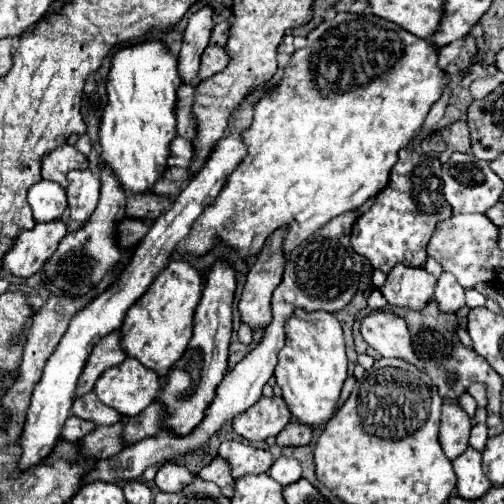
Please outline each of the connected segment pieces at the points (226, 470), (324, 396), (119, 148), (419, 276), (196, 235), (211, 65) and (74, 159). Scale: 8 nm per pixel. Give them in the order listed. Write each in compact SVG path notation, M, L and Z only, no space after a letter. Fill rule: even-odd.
M216 456L216 458L214 458L208 466L204 466L198 474L200 474L200 478L218 484L220 490L224 492L224 496L228 496L228 498L234 496L234 478L232 478L230 466L228 466L228 462L226 462L224 458Z
M294 312L286 324L286 346L278 352L274 370L292 416L312 428L322 428L338 408L340 390L348 376L348 358L340 322L328 312Z
M138 42L120 48L112 58L108 76L108 106L100 120L100 166L110 168L122 190L144 194L168 168L170 144L176 138L176 90L180 76L176 58L156 42Z
M396 264L382 286L382 294L392 306L402 306L410 310L422 310L434 296L436 278L424 268L408 268Z
M368 10L362 14L338 12L334 18L324 20L320 26L316 26L308 34L308 44L302 50L292 54L288 66L284 68L284 76L280 78L280 88L276 88L276 92L272 92L272 96L264 96L264 100L260 100L260 104L256 104L252 128L248 128L244 134L244 142L248 146L248 156L232 172L232 176L228 178L220 196L214 200L212 208L208 208L208 214L200 216L200 224L196 224L196 228L192 228L192 236L188 236L188 240L184 240L184 244L180 244L180 248L176 248L176 254L182 256L184 252L188 252L188 254L200 256L212 248L214 240L222 240L222 242L238 248L238 252L242 256L254 256L260 252L266 238L282 226L288 226L288 236L284 240L284 252L292 252L308 236L312 236L312 232L320 230L334 216L350 212L350 210L358 210L370 196L378 194L388 184L388 176L390 176L392 166L398 160L398 152L402 148L406 148L410 144L410 140L414 140L416 132L424 124L424 118L430 110L430 106L442 96L446 78L448 78L448 74L438 66L438 48L434 44L430 44L428 40L416 38L414 34L406 32L404 28L400 28L398 24L394 24L390 20L384 20L384 18L378 18L372 14L368 16Z
M208 44L208 48L202 54L202 66L200 66L200 78L206 80L210 76L214 76L216 72L224 70L228 64L228 52L224 46L218 44Z
M64 144L64 146L52 150L48 156L44 156L42 178L54 180L66 188L68 186L66 174L70 170L86 170L86 168L88 168L86 156L82 152L78 152L76 146Z

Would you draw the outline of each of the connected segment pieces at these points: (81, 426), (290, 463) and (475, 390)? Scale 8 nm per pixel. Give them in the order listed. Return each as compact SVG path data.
M72 414L72 416L66 420L66 424L64 424L62 436L64 436L64 440L76 440L76 442L80 442L80 440L82 440L86 434L90 434L94 428L96 428L94 422L84 420L84 418L78 418L78 416Z
M280 456L278 460L274 460L270 472L268 472L276 482L280 482L282 486L294 484L302 478L302 468L300 462L296 458L288 458L288 456Z
M474 382L474 384L470 384L470 386L468 386L468 392L476 398L476 402L478 402L478 406L480 406L480 408L486 408L486 404L488 404L486 384L482 384L482 382Z

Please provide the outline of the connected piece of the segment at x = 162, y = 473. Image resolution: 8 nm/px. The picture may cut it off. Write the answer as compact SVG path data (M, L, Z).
M166 462L154 478L154 484L164 490L164 492L176 492L180 488L184 488L184 484L188 484L188 480L192 480L192 472L186 466L178 466L174 462Z

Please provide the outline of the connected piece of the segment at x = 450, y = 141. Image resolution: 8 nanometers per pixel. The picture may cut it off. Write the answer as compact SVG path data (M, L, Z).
M458 120L456 124L440 130L440 136L446 144L446 152L470 152L470 132L466 120Z

